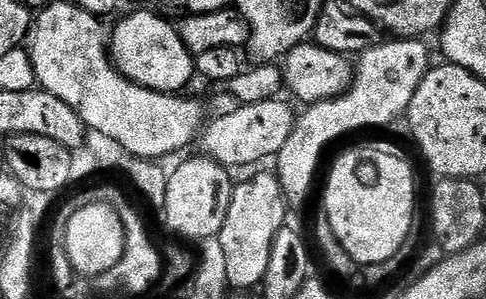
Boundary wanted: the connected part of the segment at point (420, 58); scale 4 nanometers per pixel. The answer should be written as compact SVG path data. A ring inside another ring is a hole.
M391 38L388 44L375 44L358 57L354 65L355 79L347 91L340 96L306 105L303 112L298 113L293 134L289 134L289 142L281 146L274 161L276 164L273 165L288 205L306 202L307 195L315 184L319 159L334 140L339 140L350 132L359 132L362 128L383 128L406 113L413 102L413 94L417 94L417 86L421 86L433 64L423 43L419 38Z

